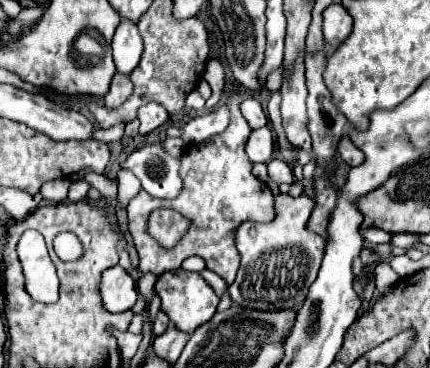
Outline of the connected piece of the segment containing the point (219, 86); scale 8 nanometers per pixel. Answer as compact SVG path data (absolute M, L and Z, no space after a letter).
M209 61L203 73L203 79L209 83L211 87L211 97L207 99L207 109L213 109L221 101L223 93L225 93L225 69L219 61Z

